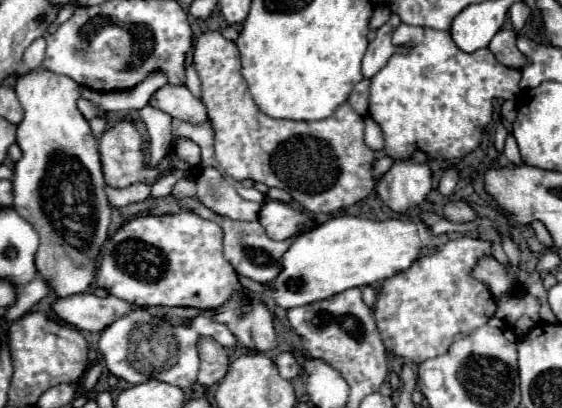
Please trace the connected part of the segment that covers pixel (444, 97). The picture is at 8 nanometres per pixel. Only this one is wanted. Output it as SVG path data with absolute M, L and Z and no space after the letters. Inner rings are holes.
M401 23L393 31L393 45L409 47L409 53L393 53L387 65L371 79L369 115L381 125L385 135L385 153L401 159L409 157L415 149L423 149L429 159L457 159L471 153L479 141L485 125L491 121L493 99L517 99L521 69L501 65L489 49L479 53L463 53L449 31L437 31L429 27L415 27Z

